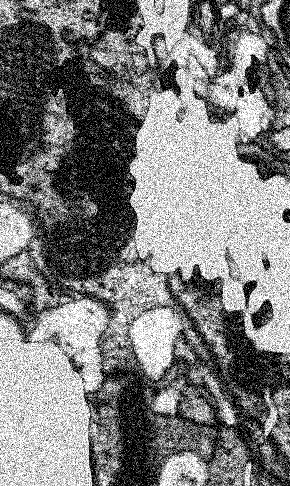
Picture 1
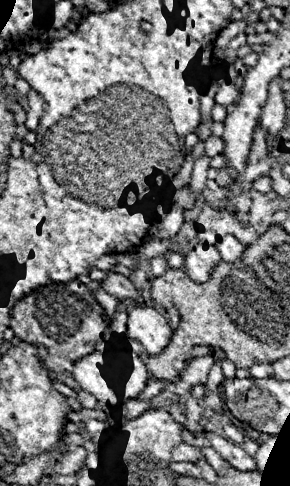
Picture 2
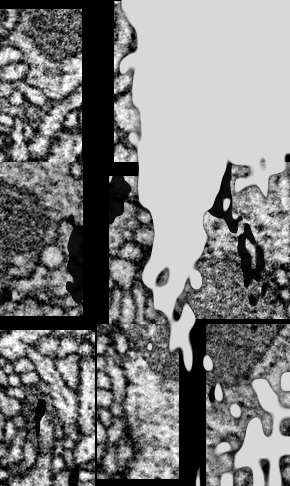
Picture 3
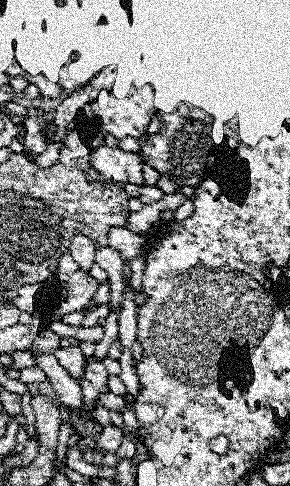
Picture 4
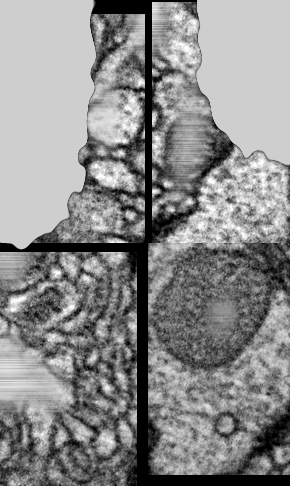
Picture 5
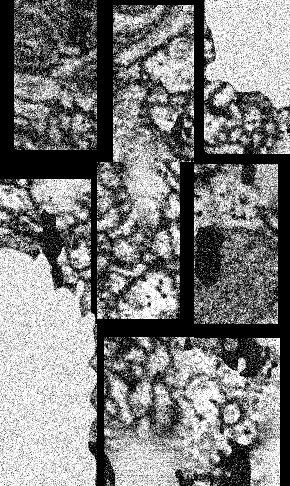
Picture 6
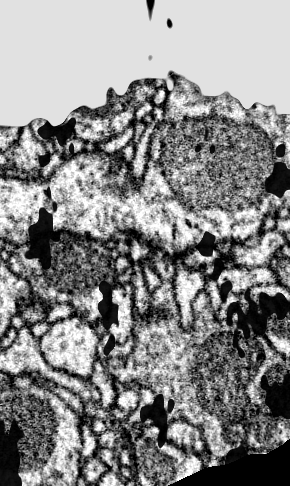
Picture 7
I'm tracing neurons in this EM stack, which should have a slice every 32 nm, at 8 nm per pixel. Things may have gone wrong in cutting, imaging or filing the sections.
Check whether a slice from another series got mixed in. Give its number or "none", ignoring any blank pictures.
1

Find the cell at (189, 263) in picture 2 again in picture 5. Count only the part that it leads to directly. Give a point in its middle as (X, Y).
(67, 260)

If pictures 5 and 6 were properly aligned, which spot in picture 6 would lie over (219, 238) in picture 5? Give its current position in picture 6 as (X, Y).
(237, 202)

